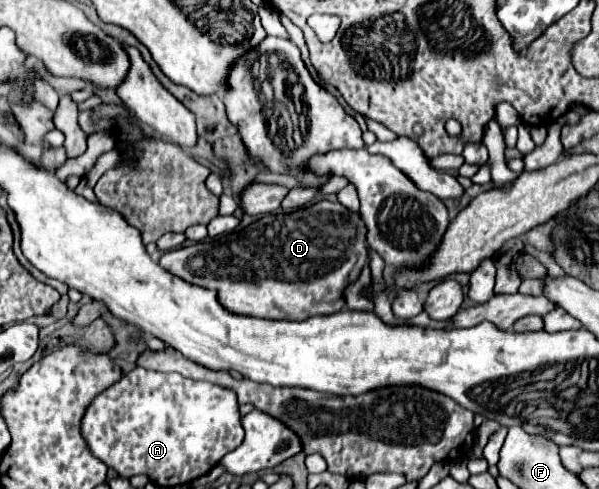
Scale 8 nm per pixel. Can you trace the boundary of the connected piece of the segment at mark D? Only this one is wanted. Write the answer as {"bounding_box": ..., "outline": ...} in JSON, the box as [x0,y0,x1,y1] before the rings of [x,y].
{"bounding_box":[159,201,369,319],"outline":[[[319,201],[311,207],[303,207],[291,213],[269,213],[259,221],[231,231],[227,235],[207,239],[195,245],[173,249],[161,255],[159,263],[163,269],[191,281],[193,285],[215,289],[221,305],[233,309],[233,313],[245,313],[265,319],[307,319],[313,315],[337,313],[345,307],[343,291],[351,283],[351,271],[363,255],[363,267],[369,263],[367,227],[359,211],[349,211],[339,201]]]}

